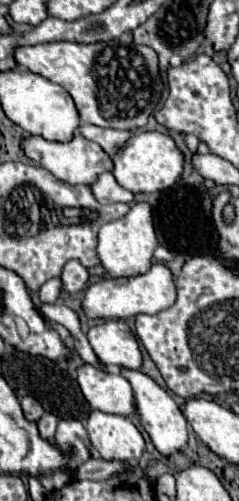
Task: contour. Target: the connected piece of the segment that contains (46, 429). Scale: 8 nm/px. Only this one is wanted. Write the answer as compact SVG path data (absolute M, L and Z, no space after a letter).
M45 412L45 414L41 416L41 420L39 420L37 428L39 428L39 434L41 434L41 438L43 438L43 440L47 440L47 442L55 444L55 428L57 428L57 418L55 418L53 414Z

